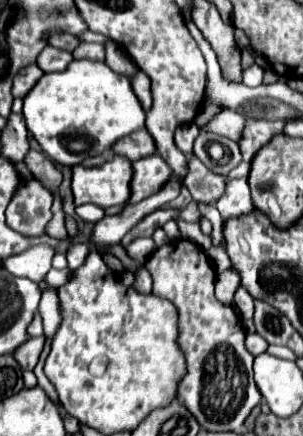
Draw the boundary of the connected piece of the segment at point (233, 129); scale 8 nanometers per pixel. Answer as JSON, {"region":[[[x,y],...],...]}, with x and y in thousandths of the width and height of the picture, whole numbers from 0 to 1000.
{"region":[[[733,252],[719,257],[719,266],[706,266],[706,275],[693,275],[693,284],[673,284],[660,298],[693,298],[706,307],[733,307],[766,321],[785,321],[799,289],[805,289],[805,266],[792,257]]]}

